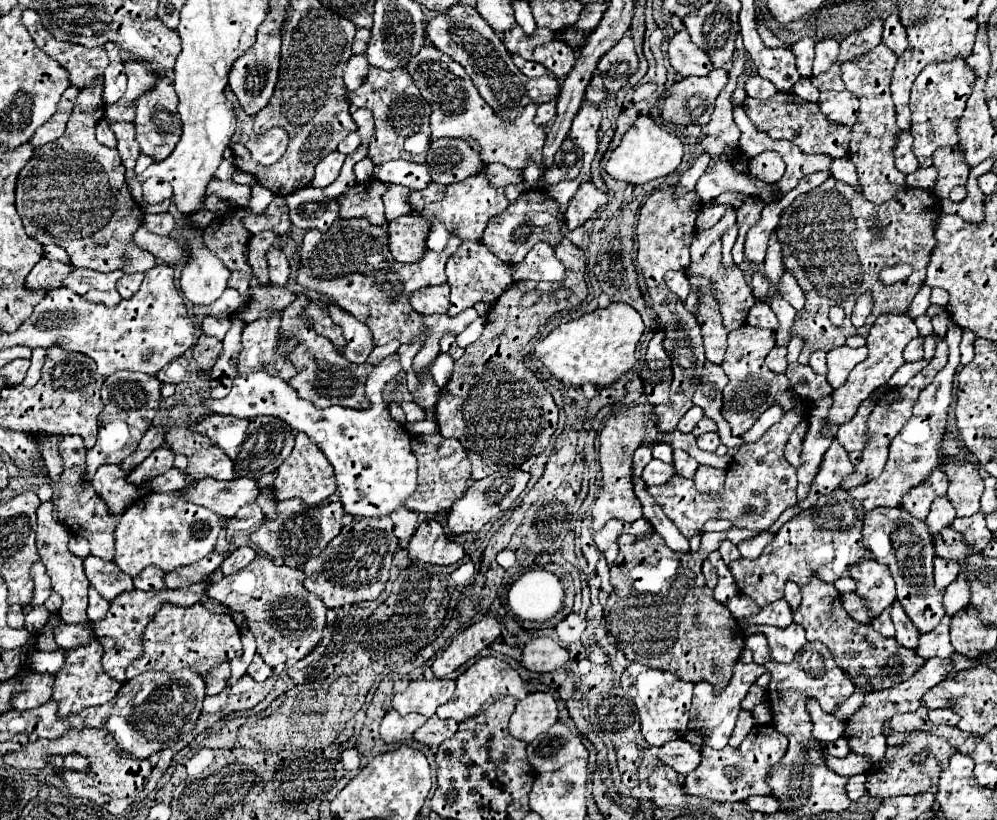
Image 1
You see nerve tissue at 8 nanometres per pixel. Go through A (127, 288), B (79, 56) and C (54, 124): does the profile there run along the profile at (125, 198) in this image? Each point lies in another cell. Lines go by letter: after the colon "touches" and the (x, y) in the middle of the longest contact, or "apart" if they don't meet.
A: touches (133, 272)
B: touches (91, 86)
C: touches (66, 123)

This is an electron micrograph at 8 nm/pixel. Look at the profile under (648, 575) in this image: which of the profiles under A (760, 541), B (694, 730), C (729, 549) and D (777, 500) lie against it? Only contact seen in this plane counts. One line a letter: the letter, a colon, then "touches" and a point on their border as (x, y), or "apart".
A: touches (751, 538)
B: touches (712, 683)
C: touches (729, 541)
D: touches (745, 528)

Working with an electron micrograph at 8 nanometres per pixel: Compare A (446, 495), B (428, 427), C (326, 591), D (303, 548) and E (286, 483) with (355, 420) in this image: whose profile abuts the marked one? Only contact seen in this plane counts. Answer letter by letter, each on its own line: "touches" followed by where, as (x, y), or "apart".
A: touches (417, 470)
B: touches (408, 430)
C: touches (373, 517)
D: touches (340, 502)
E: touches (324, 454)

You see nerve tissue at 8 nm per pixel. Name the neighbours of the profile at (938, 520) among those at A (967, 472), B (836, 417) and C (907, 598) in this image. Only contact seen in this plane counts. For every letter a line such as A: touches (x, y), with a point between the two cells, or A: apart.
A: touches (951, 505)
B: apart
C: touches (928, 529)

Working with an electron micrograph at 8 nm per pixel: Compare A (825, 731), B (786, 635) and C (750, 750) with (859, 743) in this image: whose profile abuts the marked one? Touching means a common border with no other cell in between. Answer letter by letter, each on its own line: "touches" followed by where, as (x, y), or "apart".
A: touches (844, 729)
B: apart
C: apart

